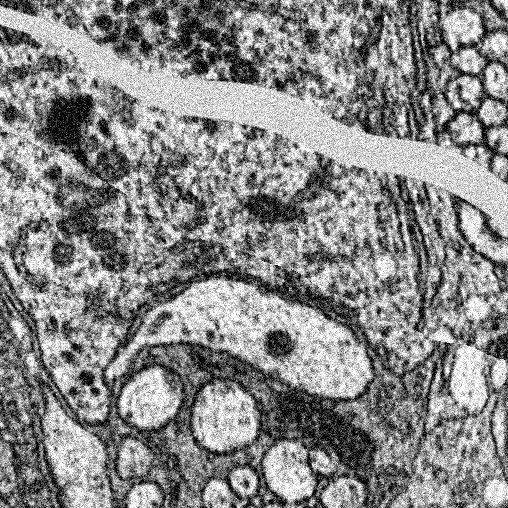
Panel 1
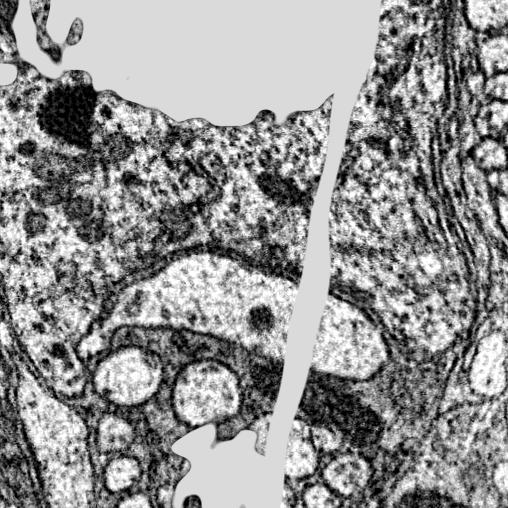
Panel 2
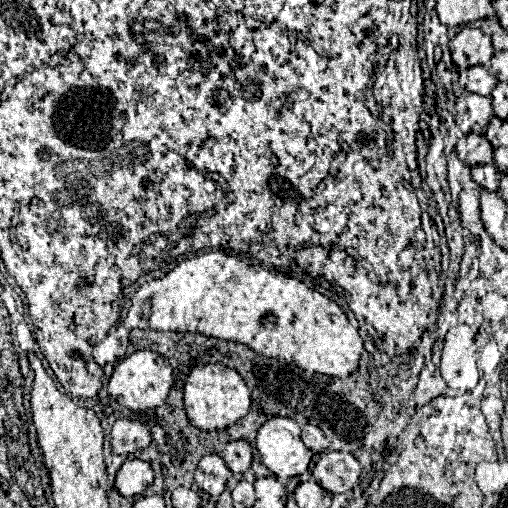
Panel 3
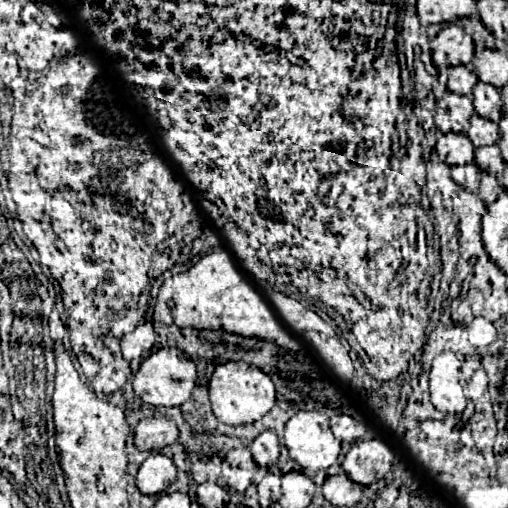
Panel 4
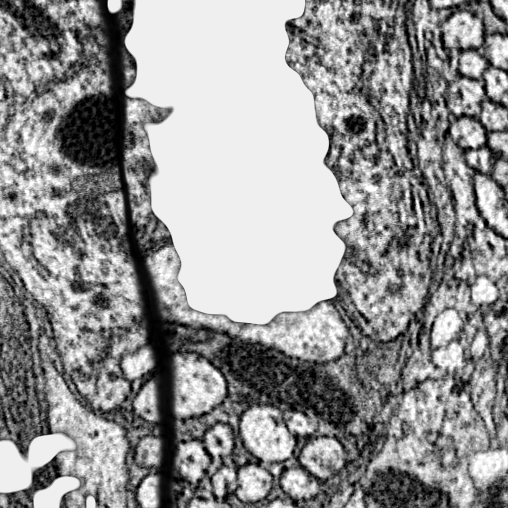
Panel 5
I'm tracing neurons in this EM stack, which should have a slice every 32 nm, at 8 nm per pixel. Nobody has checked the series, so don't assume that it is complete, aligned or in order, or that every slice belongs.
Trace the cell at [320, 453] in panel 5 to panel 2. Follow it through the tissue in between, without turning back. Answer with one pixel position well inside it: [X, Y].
[346, 474]

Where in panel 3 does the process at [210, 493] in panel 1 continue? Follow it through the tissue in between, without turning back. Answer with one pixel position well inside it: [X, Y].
[212, 474]

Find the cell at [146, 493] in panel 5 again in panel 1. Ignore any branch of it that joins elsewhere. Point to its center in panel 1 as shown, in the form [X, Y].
[144, 499]

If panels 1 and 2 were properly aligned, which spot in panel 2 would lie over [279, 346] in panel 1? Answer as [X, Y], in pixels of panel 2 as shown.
[262, 321]

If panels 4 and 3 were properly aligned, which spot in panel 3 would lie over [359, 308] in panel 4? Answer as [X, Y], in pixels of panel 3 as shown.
[368, 285]

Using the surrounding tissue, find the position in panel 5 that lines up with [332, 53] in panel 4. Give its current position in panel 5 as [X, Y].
[344, 34]

